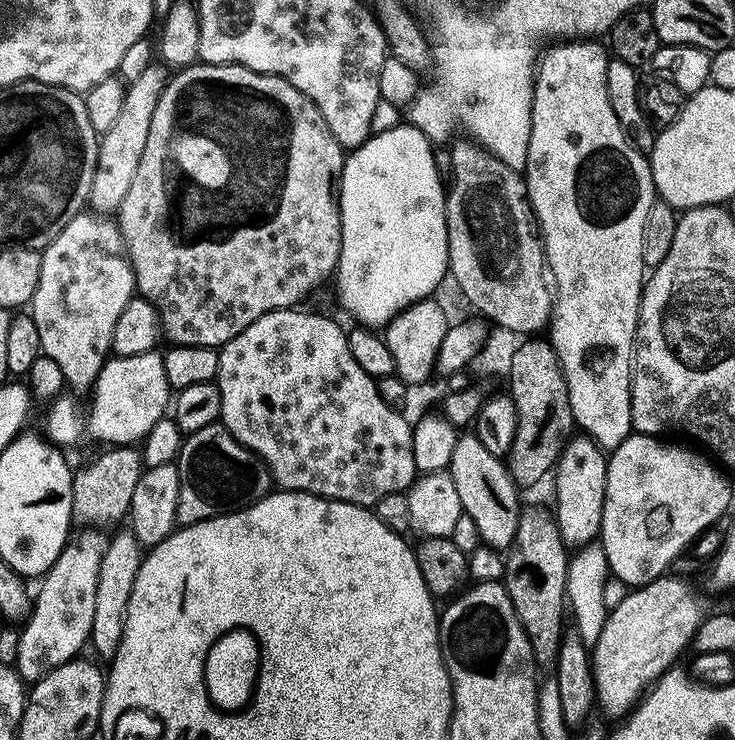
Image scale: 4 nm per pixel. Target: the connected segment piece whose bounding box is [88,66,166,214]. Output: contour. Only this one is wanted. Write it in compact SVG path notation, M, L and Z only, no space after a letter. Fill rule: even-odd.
M159 67L148 68L142 78L127 85L122 110L118 113L118 118L114 118L114 126L110 126L110 130L106 130L99 137L96 173L88 198L91 207L101 214L115 213L122 198L126 198L126 190L130 190L130 182L134 182L134 173L138 170L142 149L146 147L146 134L150 134L150 118L154 118L154 106L166 83L165 69Z

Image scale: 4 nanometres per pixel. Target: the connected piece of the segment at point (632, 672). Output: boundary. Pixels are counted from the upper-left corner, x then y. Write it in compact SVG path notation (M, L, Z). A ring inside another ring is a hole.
M664 574L641 588L629 591L622 598L619 606L610 609L605 625L598 638L597 646L590 654L591 672L595 684L595 699L612 716L627 717L628 713L640 703L642 697L649 691L676 660L684 652L684 647L691 645L696 638L696 632L701 622L706 619L704 600L696 596L694 589L688 585L687 579Z

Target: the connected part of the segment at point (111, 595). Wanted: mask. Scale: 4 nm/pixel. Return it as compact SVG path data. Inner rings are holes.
M131 530L120 532L113 540L111 537L107 541L102 556L102 566L98 572L98 594L94 594L94 626L90 637L91 647L96 647L101 661L111 661L122 642L130 590L134 590L134 578L138 578L138 570L142 566L145 555L145 549Z

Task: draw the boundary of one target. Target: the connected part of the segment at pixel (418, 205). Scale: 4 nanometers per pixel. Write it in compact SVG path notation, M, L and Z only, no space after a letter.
M403 122L397 128L388 128L385 132L377 131L369 136L367 142L362 146L351 149L344 157L344 169L340 175L338 185L338 195L340 197L340 217L342 218L342 250L340 251L340 261L336 264L334 281L340 287L340 300L344 303L344 308L352 316L357 316L361 325L372 330L383 329L396 317L404 308L408 308L414 302L427 300L433 295L432 292L440 283L444 276L449 275L448 271L448 227L446 226L446 184L435 168L434 154L432 153L434 144L424 135L421 128L412 127L411 123Z

